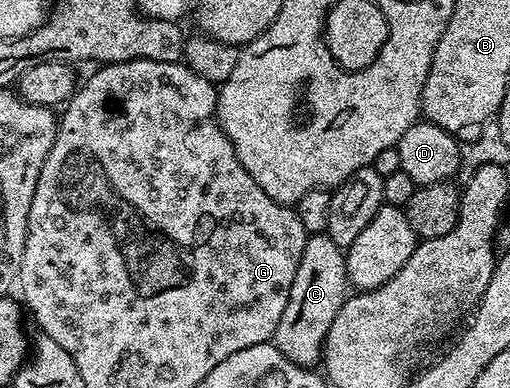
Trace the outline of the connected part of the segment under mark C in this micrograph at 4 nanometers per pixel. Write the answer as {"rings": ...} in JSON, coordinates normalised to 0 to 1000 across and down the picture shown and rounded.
{"rings":[[[637,598],[608,606],[598,649],[590,649],[590,680],[582,680],[582,711],[575,711],[575,742],[567,742],[567,773],[551,812],[551,835],[543,835],[537,889],[571,933],[594,946],[616,946],[633,920],[645,845],[653,845],[653,825],[665,796],[680,781],[682,765],[680,657],[675,637],[653,629]]]}

